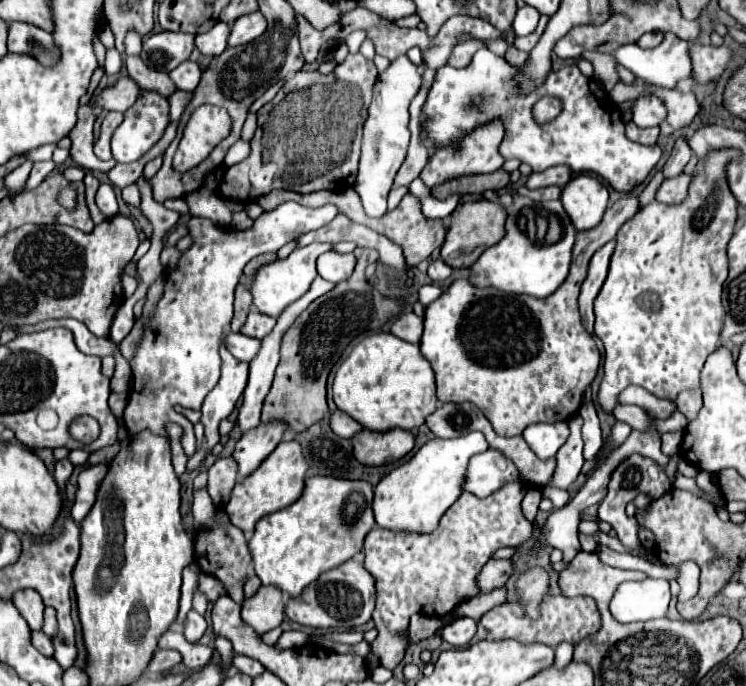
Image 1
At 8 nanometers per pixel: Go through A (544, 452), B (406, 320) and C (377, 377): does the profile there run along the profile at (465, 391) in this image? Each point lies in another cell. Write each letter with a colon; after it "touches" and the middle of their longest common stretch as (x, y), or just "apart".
A: touches (543, 422)
B: touches (422, 331)
C: touches (432, 370)

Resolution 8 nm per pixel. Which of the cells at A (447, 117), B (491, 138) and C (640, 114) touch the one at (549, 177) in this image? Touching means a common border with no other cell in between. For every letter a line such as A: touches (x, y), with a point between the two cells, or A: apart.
A: touches (556, 165)
B: apart
C: apart

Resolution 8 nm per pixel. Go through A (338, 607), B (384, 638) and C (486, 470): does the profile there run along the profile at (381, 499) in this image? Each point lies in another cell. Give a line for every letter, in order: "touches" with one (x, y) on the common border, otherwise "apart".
A: apart
B: touches (421, 533)
C: touches (467, 466)

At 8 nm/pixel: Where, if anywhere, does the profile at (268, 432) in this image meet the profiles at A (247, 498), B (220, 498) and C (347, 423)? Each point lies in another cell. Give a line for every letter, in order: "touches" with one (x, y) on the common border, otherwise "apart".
A: touches (263, 460)
B: touches (237, 465)
C: apart

